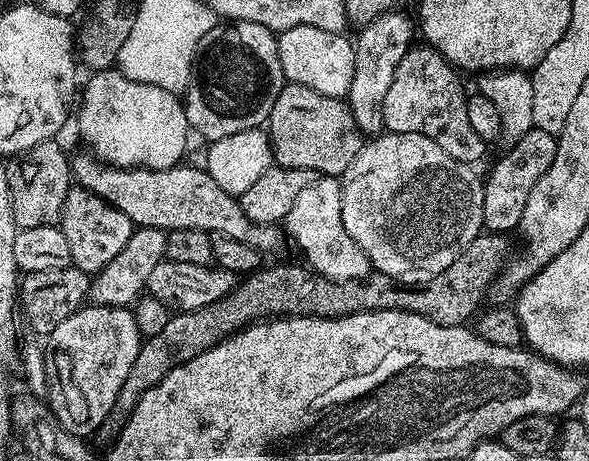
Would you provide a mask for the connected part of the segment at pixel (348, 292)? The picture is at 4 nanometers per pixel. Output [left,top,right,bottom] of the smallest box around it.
[109,233,511,425]

